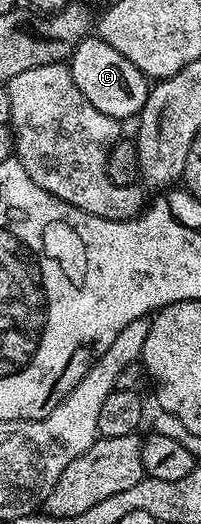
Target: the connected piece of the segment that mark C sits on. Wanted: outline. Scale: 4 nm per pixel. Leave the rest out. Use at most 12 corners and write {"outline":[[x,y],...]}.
{"outline":[[89,34],[70,67],[90,106],[139,117],[149,77]]}

